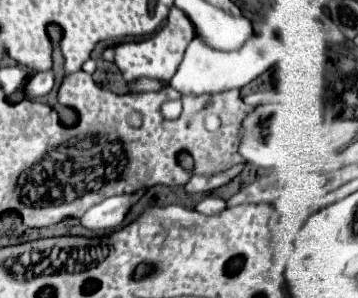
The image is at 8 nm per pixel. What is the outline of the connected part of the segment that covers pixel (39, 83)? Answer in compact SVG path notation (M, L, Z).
M42 71L42 73L36 73L28 85L26 85L26 93L30 97L42 97L46 93L50 93L54 87L54 73L52 71Z

